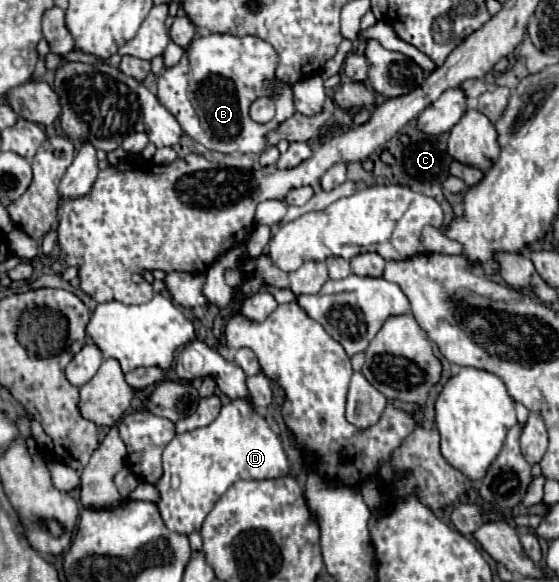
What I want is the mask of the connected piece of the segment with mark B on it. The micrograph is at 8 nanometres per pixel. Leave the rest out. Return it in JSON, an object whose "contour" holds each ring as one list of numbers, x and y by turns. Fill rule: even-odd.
{"contour":[[217,33,197,37,191,41,189,49,185,49,183,59,159,75,157,99,175,115,191,139,208,149,215,149,221,165,253,169,258,163,259,153,267,145,265,133,295,113,291,87,275,77,277,61,279,59,273,45,259,37,235,37],[259,97,279,97,279,111,267,125,259,125,249,117,249,105],[191,103,195,103,195,109],[195,111,199,111,199,117],[199,119,203,119,203,127]]}

